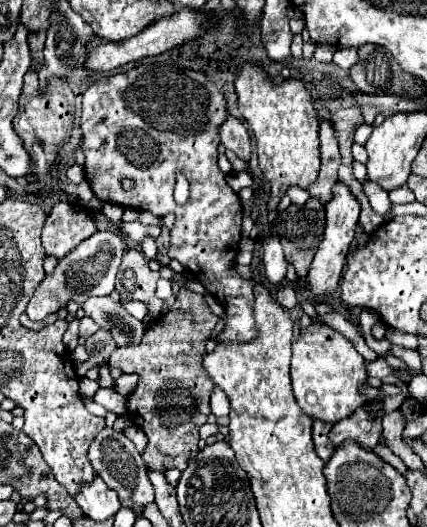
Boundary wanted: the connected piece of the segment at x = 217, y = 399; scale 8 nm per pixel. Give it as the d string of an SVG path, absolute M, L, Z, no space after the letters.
M215 387L211 393L211 413L217 417L225 417L229 415L229 409L231 409L229 397L219 387Z

